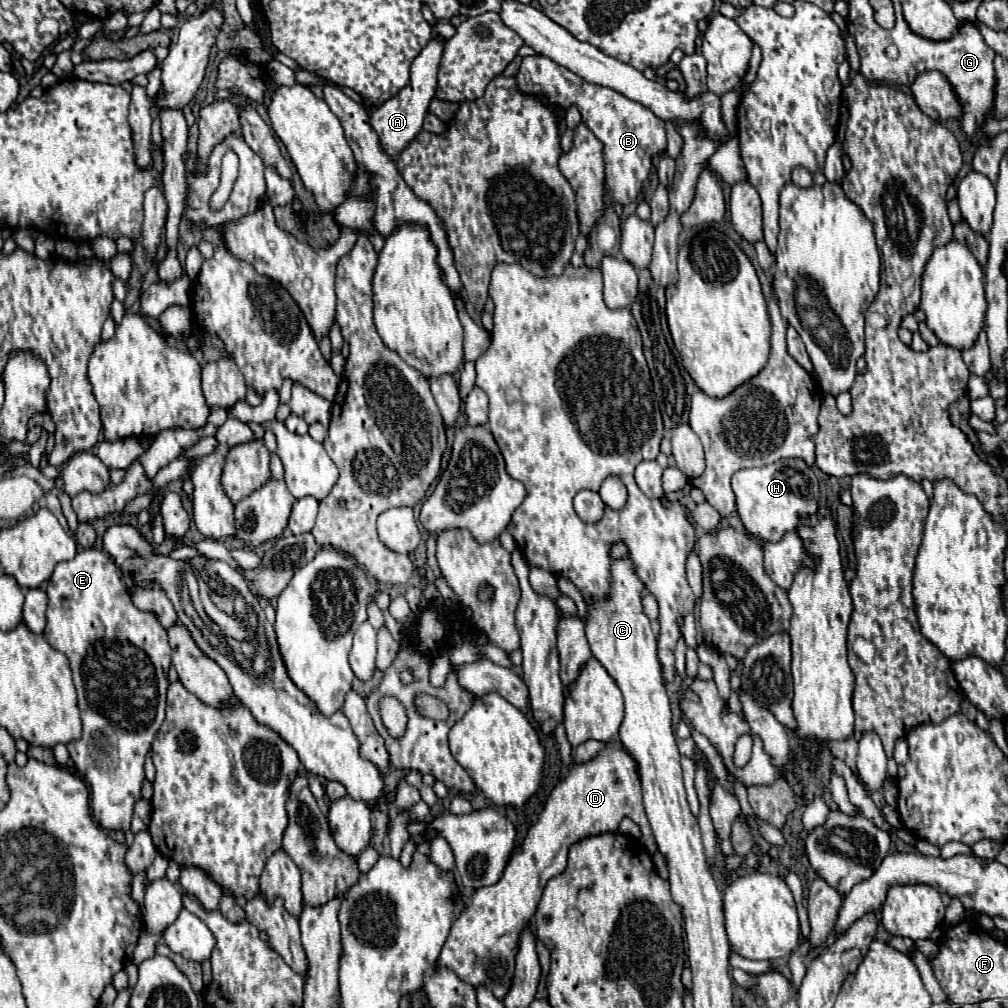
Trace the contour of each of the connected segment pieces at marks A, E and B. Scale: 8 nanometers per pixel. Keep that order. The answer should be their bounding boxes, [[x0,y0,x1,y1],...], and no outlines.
[[370,35,444,157],[44,549,170,831],[516,55,666,205]]

